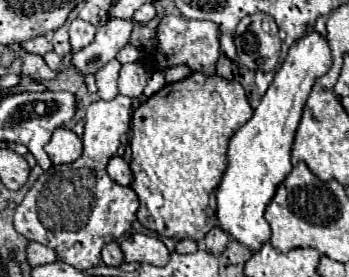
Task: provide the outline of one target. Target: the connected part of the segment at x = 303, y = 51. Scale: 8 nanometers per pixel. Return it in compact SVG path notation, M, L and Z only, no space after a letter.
M308 29L308 33L288 51L286 61L274 75L270 89L256 107L254 117L230 139L228 169L220 187L216 189L216 219L224 233L228 233L240 245L248 247L252 253L260 251L260 247L270 239L272 231L264 219L264 211L272 201L276 187L292 171L290 149L302 117L302 109L316 79L322 77L330 67L332 55L328 43L314 29Z

